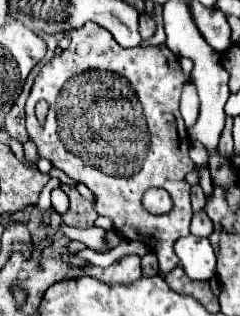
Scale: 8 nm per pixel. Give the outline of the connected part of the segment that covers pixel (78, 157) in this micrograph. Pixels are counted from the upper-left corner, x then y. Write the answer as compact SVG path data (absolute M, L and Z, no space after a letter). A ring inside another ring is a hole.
M85 23L81 29L69 29L67 37L71 39L69 47L61 55L55 55L51 61L47 61L41 67L41 73L35 77L31 95L25 105L27 133L37 145L39 157L51 161L53 167L87 185L95 193L95 211L99 215L111 217L115 231L119 231L127 239L155 237L159 269L163 273L169 273L179 265L173 243L179 237L189 235L189 221L193 213L189 203L191 187L187 185L185 175L195 167L195 163L189 159L189 135L179 113L179 97L185 77L181 73L177 57L165 45L123 49L115 43L109 31L97 27L97 23ZM41 99L49 103L49 115L43 125L39 125L33 111L35 101ZM149 187L163 187L171 195L171 213L151 215L141 207L141 197Z

